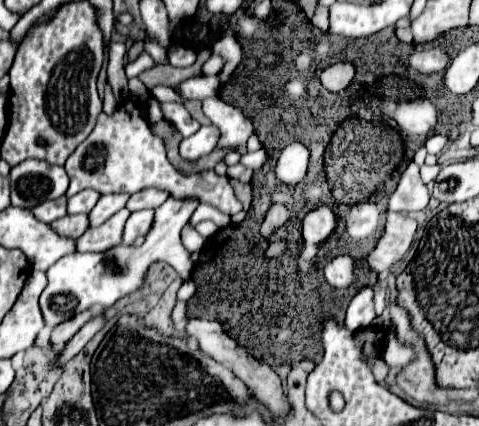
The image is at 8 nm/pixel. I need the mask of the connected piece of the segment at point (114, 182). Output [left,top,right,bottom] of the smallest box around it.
[64,102,246,224]

